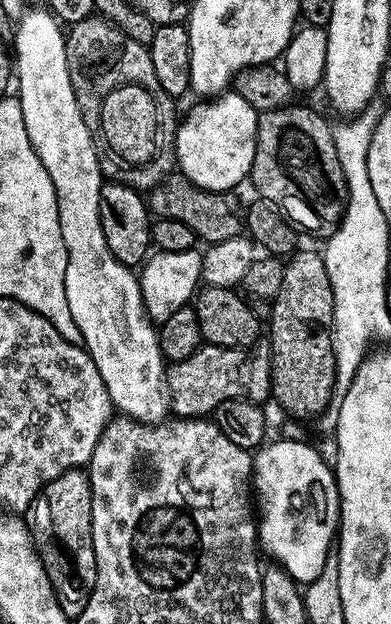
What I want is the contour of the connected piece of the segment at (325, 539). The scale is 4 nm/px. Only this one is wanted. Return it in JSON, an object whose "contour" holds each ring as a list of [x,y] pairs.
{"contour":[[[286,440],[265,443],[255,449],[252,462],[251,483],[254,485],[254,496],[260,499],[258,504],[258,540],[269,552],[271,559],[280,564],[296,579],[296,583],[305,586],[322,573],[326,566],[328,553],[333,551],[334,541],[340,527],[340,491],[336,485],[336,473],[333,465],[320,457],[316,448],[303,440]]]}

